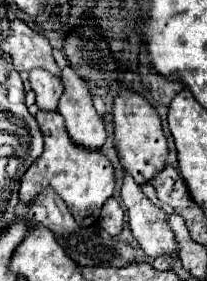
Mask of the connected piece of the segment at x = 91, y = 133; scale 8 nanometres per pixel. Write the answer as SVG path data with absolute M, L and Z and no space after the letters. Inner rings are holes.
M71 67L63 69L61 79L63 95L57 111L63 115L71 139L87 149L101 149L105 143L105 123L93 107L87 81L81 79Z

